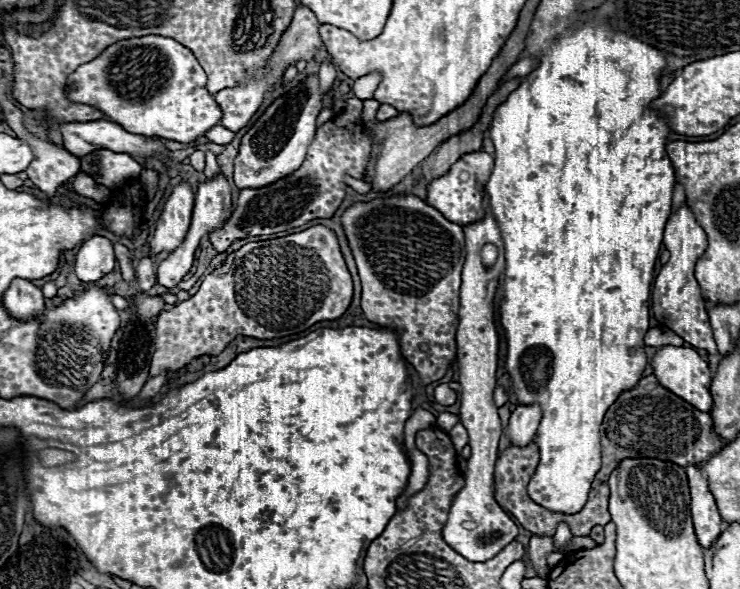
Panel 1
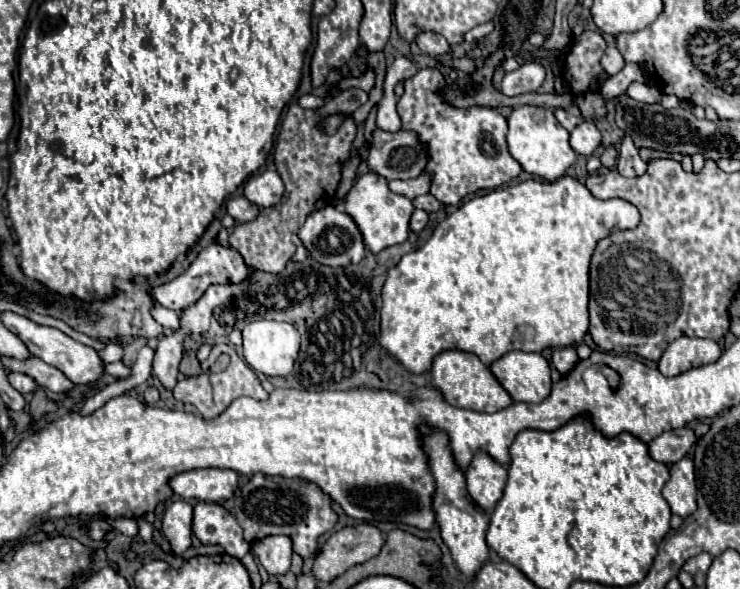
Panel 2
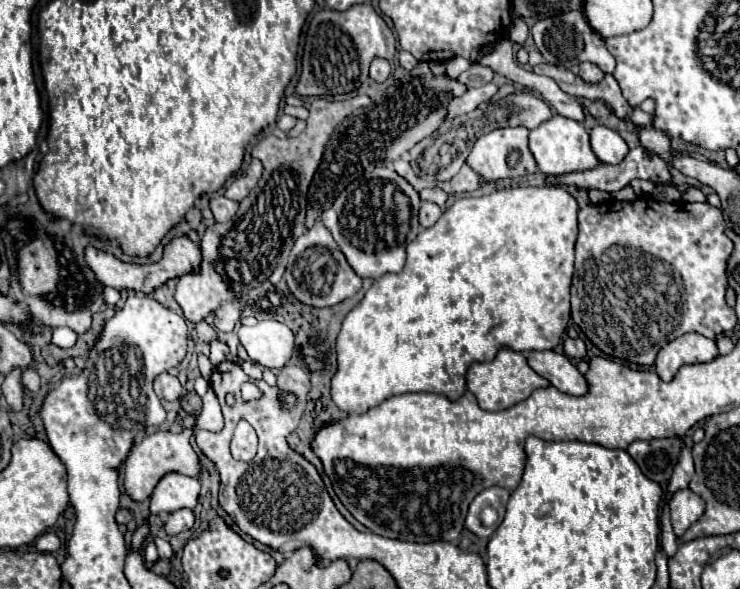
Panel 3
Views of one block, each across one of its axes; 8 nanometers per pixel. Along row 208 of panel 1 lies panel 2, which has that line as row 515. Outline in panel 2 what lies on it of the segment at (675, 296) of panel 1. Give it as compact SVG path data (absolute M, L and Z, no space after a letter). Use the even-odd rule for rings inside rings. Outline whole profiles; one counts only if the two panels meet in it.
M682 458L676 466L670 466L670 480L664 486L662 496L672 514L678 514L680 518L688 518L696 510L696 480L690 458Z

